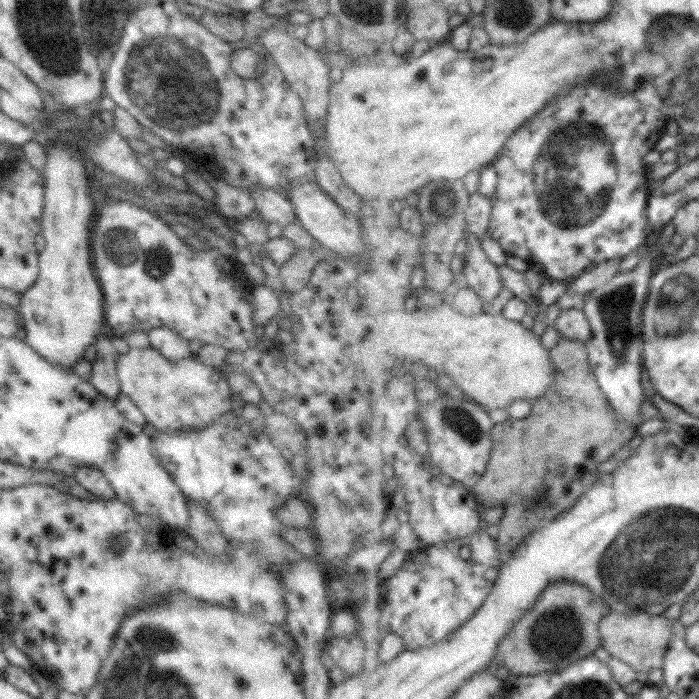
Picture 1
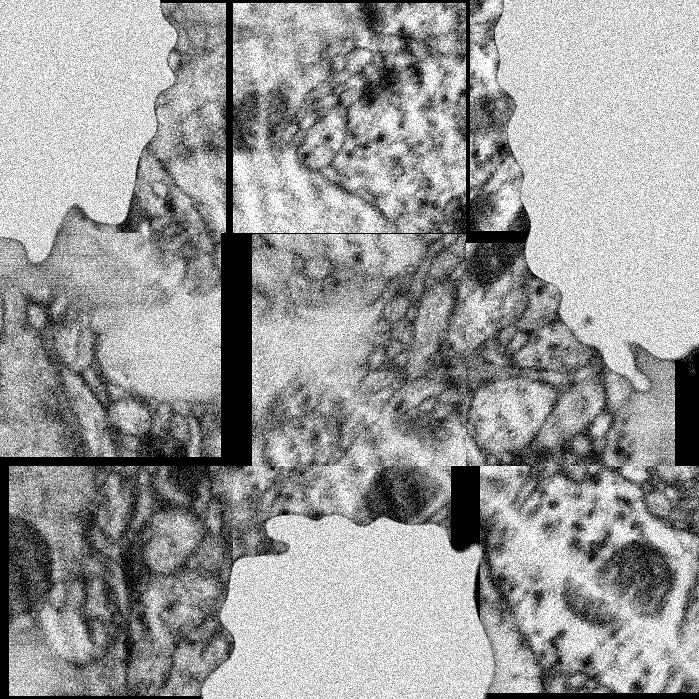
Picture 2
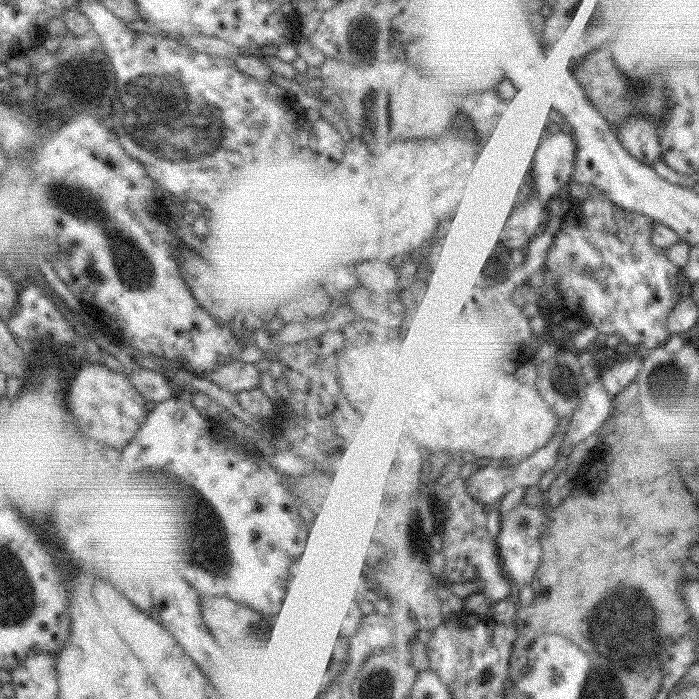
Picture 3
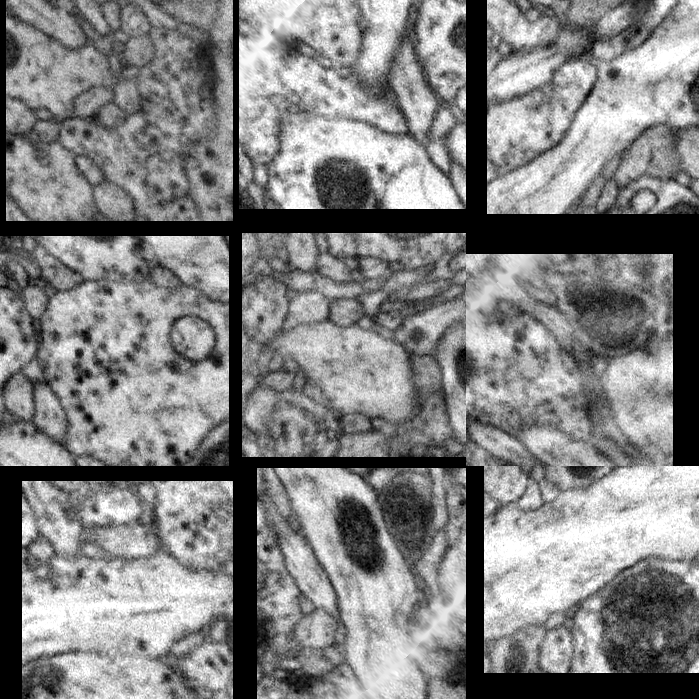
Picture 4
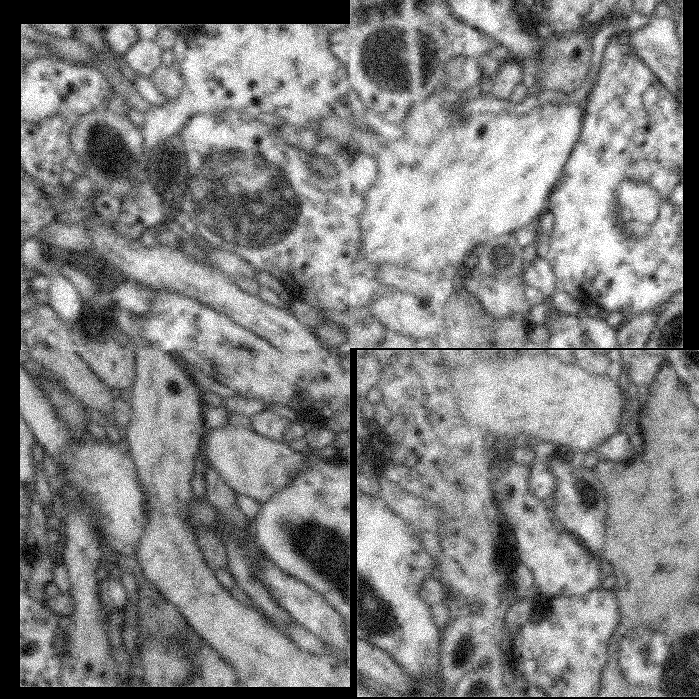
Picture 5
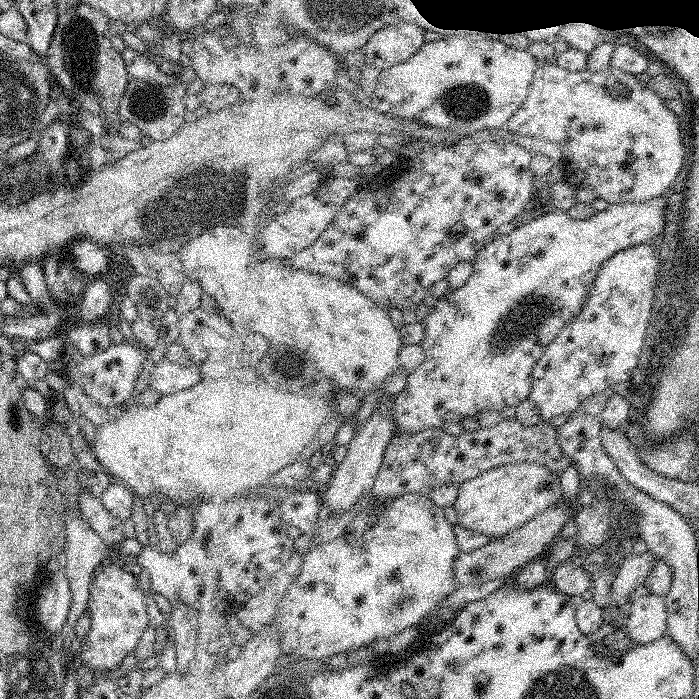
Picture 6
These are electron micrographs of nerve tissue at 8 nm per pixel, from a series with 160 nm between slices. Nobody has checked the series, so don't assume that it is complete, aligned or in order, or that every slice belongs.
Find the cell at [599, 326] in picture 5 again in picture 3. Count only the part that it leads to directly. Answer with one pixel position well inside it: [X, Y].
[598, 404]

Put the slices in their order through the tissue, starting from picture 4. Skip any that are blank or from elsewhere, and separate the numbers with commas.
4, 1, 5, 3, 2, 6

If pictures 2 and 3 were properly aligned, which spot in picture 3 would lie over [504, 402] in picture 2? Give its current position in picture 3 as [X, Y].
[101, 389]

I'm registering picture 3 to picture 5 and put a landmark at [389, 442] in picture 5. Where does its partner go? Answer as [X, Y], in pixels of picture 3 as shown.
[278, 409]

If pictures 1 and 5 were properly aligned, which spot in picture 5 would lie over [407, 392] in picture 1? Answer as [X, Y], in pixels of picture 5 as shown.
[504, 450]

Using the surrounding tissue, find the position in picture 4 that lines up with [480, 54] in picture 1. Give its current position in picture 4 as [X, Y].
[563, 506]

